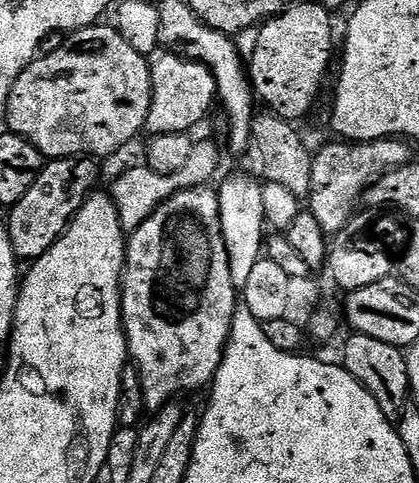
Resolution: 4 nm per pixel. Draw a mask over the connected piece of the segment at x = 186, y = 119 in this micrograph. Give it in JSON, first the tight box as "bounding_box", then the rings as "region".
{"bounding_box":[145,49,217,136],"region":[[[158,49],[148,55],[149,72],[151,73],[151,109],[147,113],[145,131],[150,136],[166,135],[167,133],[189,133],[194,129],[196,123],[201,123],[205,119],[205,114],[212,107],[215,107],[217,99],[217,82],[209,68],[196,59],[184,59],[175,53],[164,49]]]}

